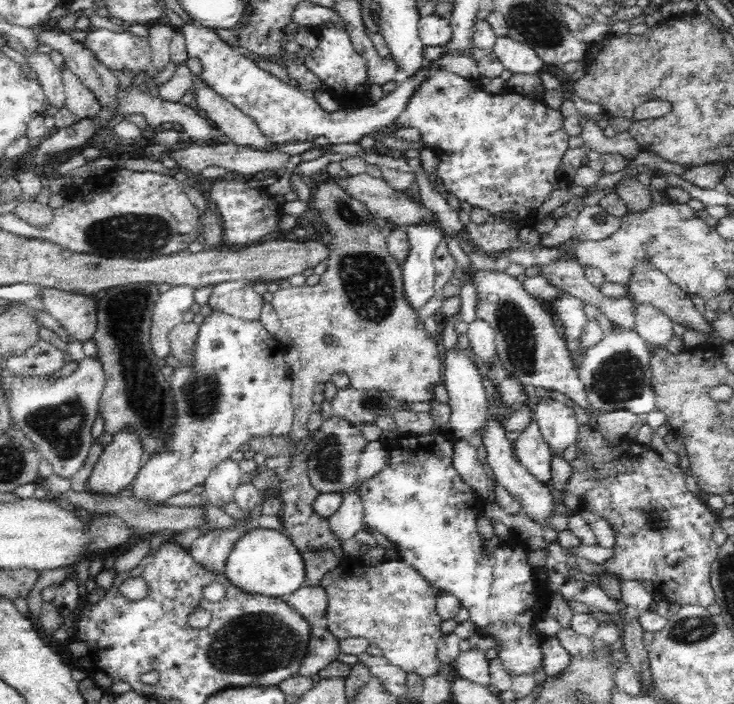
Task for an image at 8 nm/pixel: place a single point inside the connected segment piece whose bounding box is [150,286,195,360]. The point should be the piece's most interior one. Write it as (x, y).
(169, 310)

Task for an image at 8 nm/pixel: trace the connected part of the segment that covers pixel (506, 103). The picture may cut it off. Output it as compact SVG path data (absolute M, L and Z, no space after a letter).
M436 67L433 71L428 71L425 77L415 86L407 100L406 106L402 112L394 119L394 126L398 128L416 128L420 130L422 140L439 155L439 165L436 171L436 177L444 184L447 194L456 196L460 201L468 202L476 208L488 210L490 213L514 213L518 217L523 217L526 213L536 213L537 208L542 201L548 196L551 188L560 180L557 175L561 158L565 151L569 149L568 139L571 137L563 128L564 116L559 109L550 108L544 101L530 100L524 98L518 93L509 91L504 94L488 94L481 88L480 83L475 79L464 78L448 69Z

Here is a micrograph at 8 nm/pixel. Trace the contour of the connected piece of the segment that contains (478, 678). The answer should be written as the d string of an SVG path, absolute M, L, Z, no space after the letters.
M469 649L461 652L456 664L456 673L460 678L475 682L480 686L488 688L492 686L489 673L490 660L486 657L484 650Z

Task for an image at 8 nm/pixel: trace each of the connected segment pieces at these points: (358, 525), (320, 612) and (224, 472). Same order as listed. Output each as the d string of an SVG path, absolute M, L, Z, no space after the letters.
M344 493L340 509L327 519L330 532L341 542L350 540L364 528L364 508L361 497L357 493Z
M302 585L294 594L289 594L286 601L309 623L323 622L330 606L328 593L322 585Z
M224 459L205 478L203 497L210 505L223 507L233 501L235 490L240 486L240 466L238 461Z

